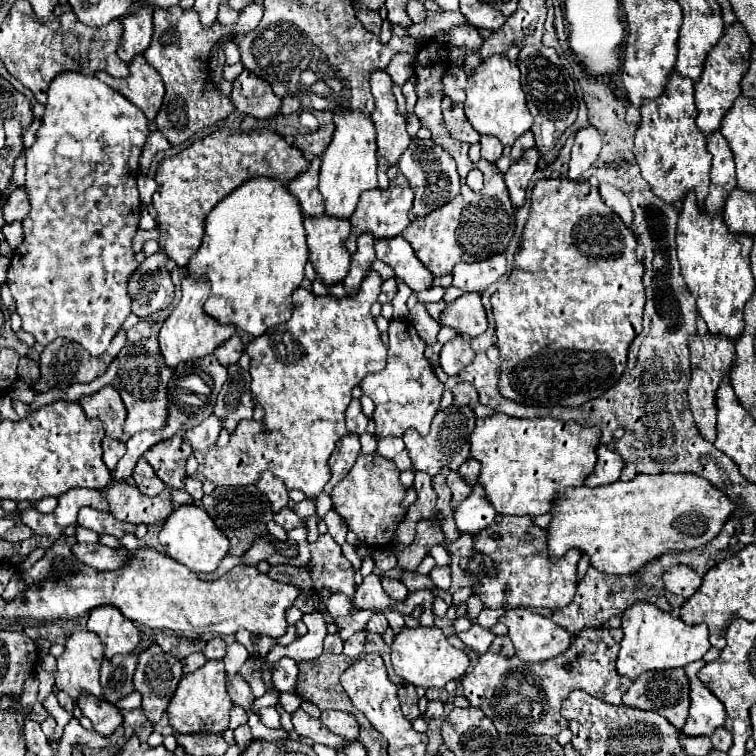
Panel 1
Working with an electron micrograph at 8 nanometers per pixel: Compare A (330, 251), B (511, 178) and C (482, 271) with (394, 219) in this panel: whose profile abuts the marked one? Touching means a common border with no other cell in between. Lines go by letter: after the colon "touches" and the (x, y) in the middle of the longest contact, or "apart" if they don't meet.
A: touches (348, 236)
B: apart
C: apart

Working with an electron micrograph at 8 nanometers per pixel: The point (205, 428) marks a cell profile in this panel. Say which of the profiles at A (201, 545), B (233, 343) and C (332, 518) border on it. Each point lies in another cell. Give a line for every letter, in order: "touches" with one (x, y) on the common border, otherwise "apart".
A: apart
B: apart
C: apart

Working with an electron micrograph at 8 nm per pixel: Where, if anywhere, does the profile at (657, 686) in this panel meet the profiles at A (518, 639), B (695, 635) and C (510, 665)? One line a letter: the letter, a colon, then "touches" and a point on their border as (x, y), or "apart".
A: apart
B: touches (657, 669)
C: touches (626, 691)

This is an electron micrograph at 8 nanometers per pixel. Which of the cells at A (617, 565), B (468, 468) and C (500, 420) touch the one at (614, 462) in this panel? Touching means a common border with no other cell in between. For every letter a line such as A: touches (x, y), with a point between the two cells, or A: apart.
A: touches (601, 485)
B: apart
C: touches (595, 465)

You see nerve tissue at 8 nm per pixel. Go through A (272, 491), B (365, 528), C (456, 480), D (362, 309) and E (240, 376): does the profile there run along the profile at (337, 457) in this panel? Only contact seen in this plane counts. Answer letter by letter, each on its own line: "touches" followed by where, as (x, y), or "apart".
A: apart
B: touches (345, 475)
C: apart
D: touches (329, 457)
E: apart

